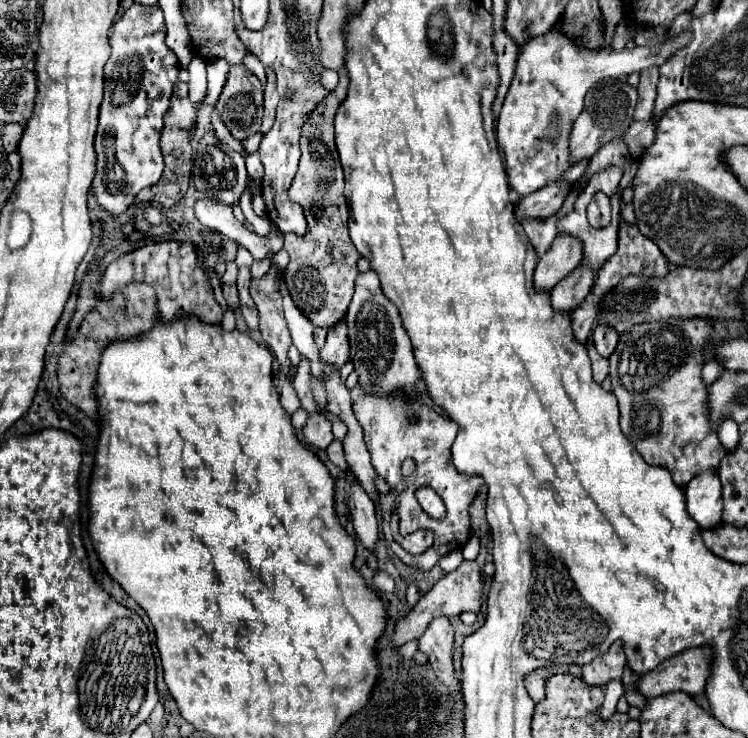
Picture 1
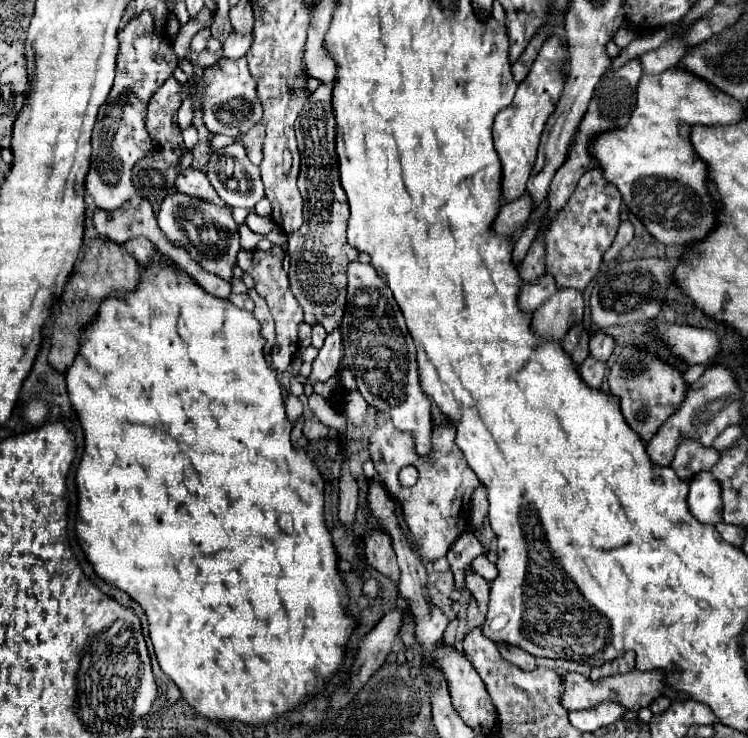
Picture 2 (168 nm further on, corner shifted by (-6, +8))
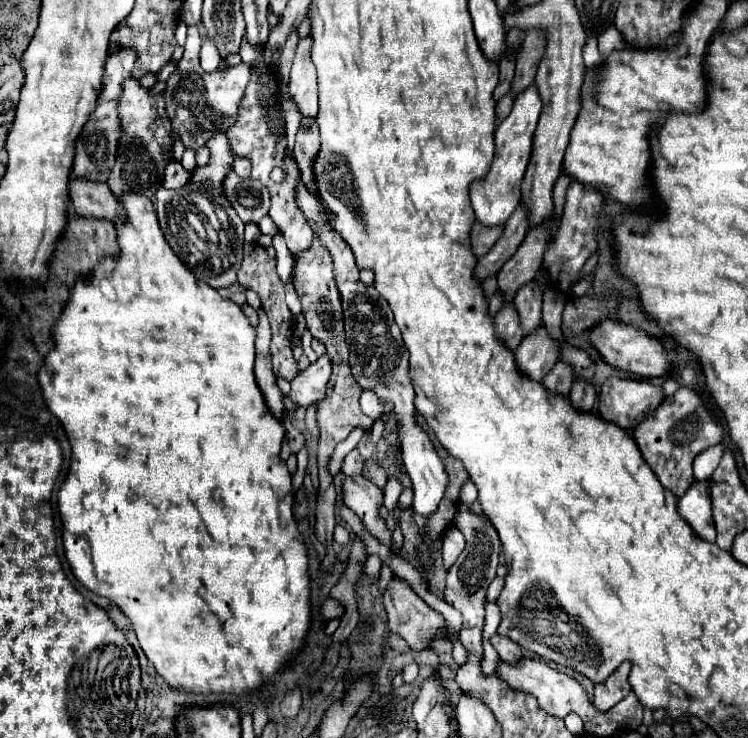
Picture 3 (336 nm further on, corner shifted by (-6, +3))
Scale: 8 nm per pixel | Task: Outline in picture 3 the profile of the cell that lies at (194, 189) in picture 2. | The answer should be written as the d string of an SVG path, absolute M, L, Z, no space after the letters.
M169 161L169 165L165 165L165 177L163 177L163 187L165 189L179 189L189 181L191 173L185 171L181 167L181 163L177 161Z

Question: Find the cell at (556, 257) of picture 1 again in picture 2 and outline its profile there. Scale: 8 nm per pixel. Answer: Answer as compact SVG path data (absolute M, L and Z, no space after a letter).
M545 272L541 276L541 280L537 280L537 284L521 286L519 304L523 310L537 310L555 292L557 292L557 286L553 284L553 276L549 276L549 272Z

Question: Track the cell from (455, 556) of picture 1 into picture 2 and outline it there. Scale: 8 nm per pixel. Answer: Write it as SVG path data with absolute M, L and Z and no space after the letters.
M469 568L469 572L465 572L465 584L473 592L473 596L477 598L481 614L485 614L487 612L487 600L489 600L489 584L481 576L477 576L473 572L473 568Z

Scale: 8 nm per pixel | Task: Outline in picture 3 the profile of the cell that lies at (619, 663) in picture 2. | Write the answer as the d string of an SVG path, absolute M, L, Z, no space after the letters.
M625 661L619 665L619 669L601 685L595 685L595 701L593 705L599 711L609 711L613 705L617 705L621 699L625 699L631 693L631 685L627 681L631 663Z

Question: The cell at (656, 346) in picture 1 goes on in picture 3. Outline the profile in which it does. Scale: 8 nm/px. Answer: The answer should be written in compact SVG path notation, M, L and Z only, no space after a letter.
M611 377L601 385L597 411L621 429L635 429L663 401L661 387L645 381Z

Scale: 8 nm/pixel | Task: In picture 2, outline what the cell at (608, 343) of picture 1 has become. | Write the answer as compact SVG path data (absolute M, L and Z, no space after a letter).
M597 332L597 334L593 334L591 336L591 342L589 342L589 354L593 356L593 358L597 358L597 360L607 360L609 356L611 356L611 352L613 352L613 348L615 348L615 338L613 336L609 336L609 334L605 334L605 332Z

